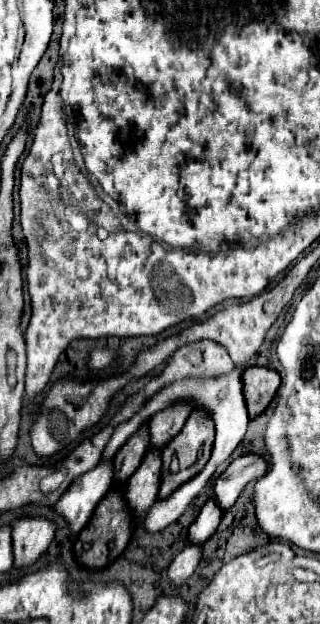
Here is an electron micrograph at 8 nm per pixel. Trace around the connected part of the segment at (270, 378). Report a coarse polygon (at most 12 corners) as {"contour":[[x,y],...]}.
{"contour":[[249,366],[243,394],[249,418],[259,416],[281,384],[279,372]]}

